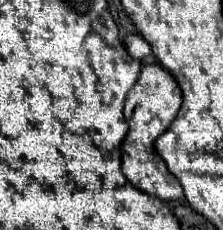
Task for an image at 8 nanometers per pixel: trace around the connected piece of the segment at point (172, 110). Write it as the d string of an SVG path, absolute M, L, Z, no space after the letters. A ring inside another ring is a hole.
M143 64L139 80L129 90L125 102L125 120L129 124L129 132L121 144L123 174L135 188L151 196L159 196L161 200L183 198L183 188L179 180L167 170L167 164L155 150L155 140L169 128L179 108L181 108L181 90L175 76L161 64Z

